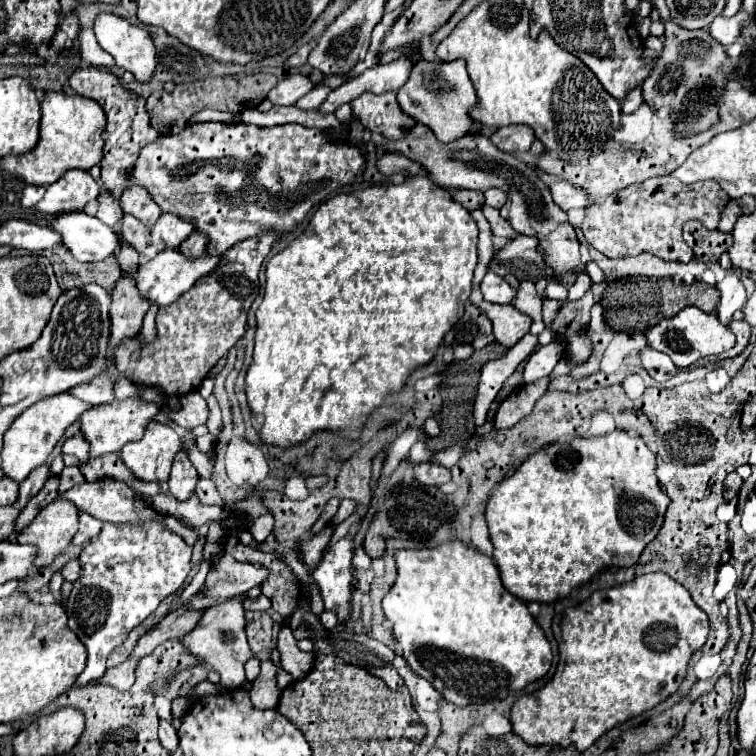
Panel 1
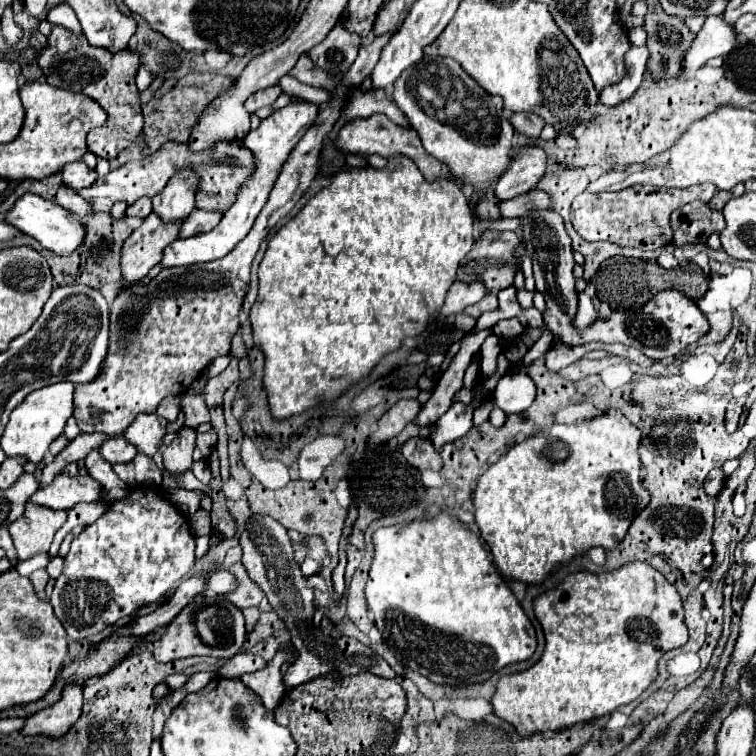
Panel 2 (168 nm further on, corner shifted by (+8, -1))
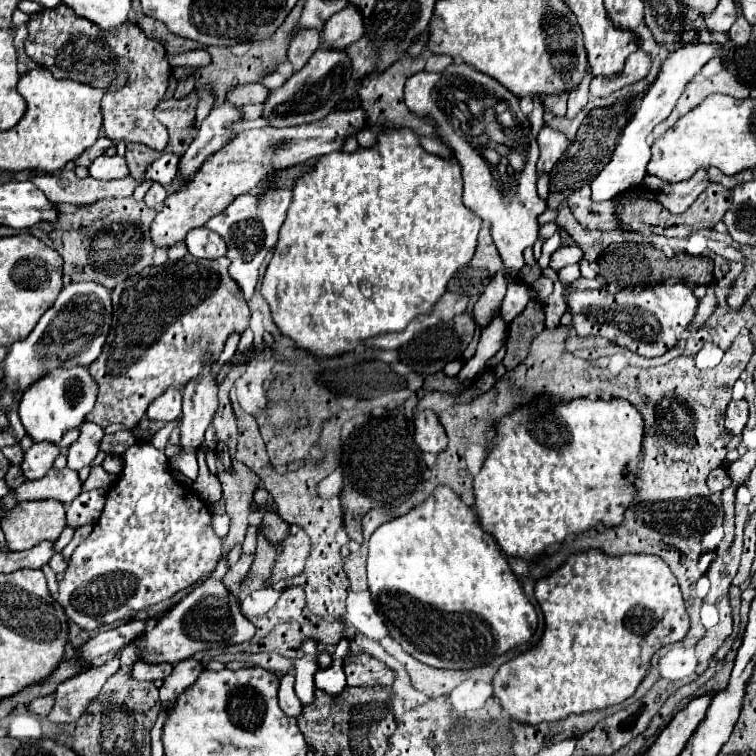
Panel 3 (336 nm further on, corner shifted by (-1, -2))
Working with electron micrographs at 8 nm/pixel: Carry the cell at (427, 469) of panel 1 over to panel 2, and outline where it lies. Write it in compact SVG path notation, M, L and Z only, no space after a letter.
M410 437L402 445L402 453L404 453L406 461L418 469L432 469L432 471L442 469L440 453L432 445L432 441L426 437Z

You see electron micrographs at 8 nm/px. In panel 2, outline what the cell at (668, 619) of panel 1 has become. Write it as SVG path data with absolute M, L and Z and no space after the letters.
M632 561L598 575L588 571L574 573L574 577L566 577L558 587L534 599L534 615L546 635L540 661L526 671L502 675L492 697L494 713L512 723L524 737L536 731L550 735L564 727L588 723L634 701L656 679L658 659L688 641L688 627L684 625L684 609L676 587L644 561Z

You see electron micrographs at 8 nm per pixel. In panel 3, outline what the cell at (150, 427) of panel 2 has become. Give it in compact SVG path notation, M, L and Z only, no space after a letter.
M171 388L163 396L151 402L147 410L147 418L151 422L171 422L181 416L181 390Z

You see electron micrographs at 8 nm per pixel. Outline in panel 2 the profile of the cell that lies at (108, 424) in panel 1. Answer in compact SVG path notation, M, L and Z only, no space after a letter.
M388 33L388 37L376 37L372 43L360 47L360 53L358 53L354 65L344 75L344 81L330 93L330 101L322 103L318 107L316 121L312 123L312 127L306 131L306 135L296 143L296 147L288 155L286 163L282 165L282 173L280 173L264 209L260 211L260 217L256 217L254 227L244 237L244 241L240 241L236 245L236 249L232 249L226 257L222 257L218 261L194 263L194 265L184 265L184 267L166 267L154 279L146 279L146 281L142 279L140 283L118 291L116 299L110 305L110 343L108 343L108 355L104 359L104 367L96 375L96 379L92 379L90 383L76 385L76 391L74 391L74 419L76 419L82 433L100 433L102 431L102 433L108 433L110 437L122 435L124 429L128 429L128 425L136 419L136 415L154 413L156 407L160 405L160 401L170 393L186 393L190 389L192 381L216 357L226 355L230 351L232 337L240 329L238 313L240 313L240 305L242 305L244 295L246 295L248 285L250 285L250 265L254 261L254 255L256 255L262 239L268 235L268 231L284 215L288 215L292 211L296 201L310 187L310 181L318 173L318 161L320 161L318 155L320 155L322 141L334 129L334 123L340 119L342 109L344 109L346 99L348 99L348 93L352 89L356 89L358 85L362 85L362 81L372 75L372 69L378 63L380 51L388 43L388 39L390 39L390 33Z

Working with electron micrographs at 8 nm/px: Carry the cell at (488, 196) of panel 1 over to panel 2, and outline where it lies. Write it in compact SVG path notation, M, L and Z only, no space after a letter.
M522 145L518 149L518 157L508 169L508 173L496 185L496 197L502 201L514 199L520 193L530 191L538 185L538 181L546 173L546 153L536 145Z

